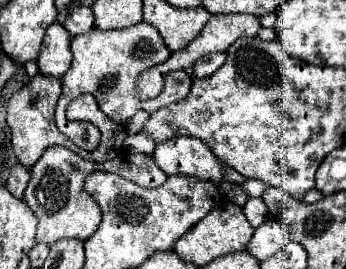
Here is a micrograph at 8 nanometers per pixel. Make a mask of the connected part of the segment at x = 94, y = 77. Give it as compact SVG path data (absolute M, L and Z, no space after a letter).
M134 24L128 28L120 28L120 30L100 30L100 28L92 28L80 36L72 38L72 66L70 70L64 74L62 78L62 96L58 100L56 106L56 126L58 130L68 136L78 148L82 150L96 150L96 146L100 144L100 130L94 124L88 122L68 122L66 118L66 104L74 98L78 98L80 94L92 94L100 106L100 110L114 122L118 124L126 124L138 110L146 110L148 114L180 102L188 96L188 90L192 86L192 78L188 74L168 74L166 76L166 86L160 92L160 96L156 96L154 100L146 100L140 102L134 96L134 84L140 72L144 72L150 66L162 64L170 58L170 50L164 46L164 40L160 38L160 32L146 24Z

